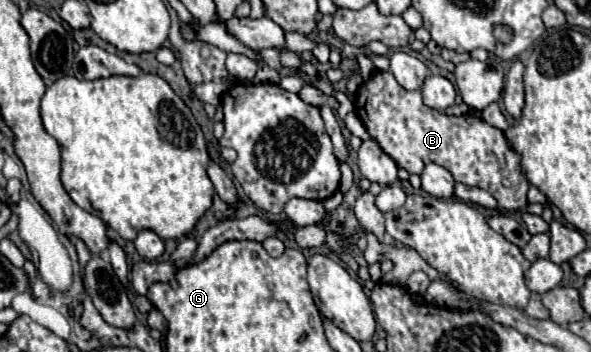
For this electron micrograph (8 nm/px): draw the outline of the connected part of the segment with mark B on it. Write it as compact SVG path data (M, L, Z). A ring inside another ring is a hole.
M377 70L357 90L355 114L379 142L379 146L407 172L421 174L423 166L435 162L447 168L465 186L477 186L493 194L505 210L527 206L529 182L521 172L521 156L509 146L505 134L477 116L447 116L423 104L419 90L403 90L389 70Z

